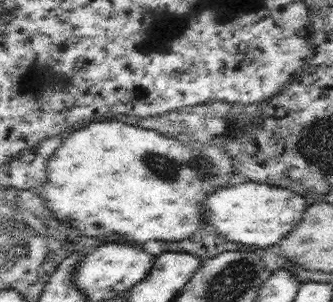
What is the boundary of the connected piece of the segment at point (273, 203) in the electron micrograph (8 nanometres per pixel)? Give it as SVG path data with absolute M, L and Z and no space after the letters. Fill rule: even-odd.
M238 180L229 186L208 194L203 206L206 225L216 228L216 233L228 240L226 244L276 246L298 224L307 207L301 194L283 186L246 180Z

